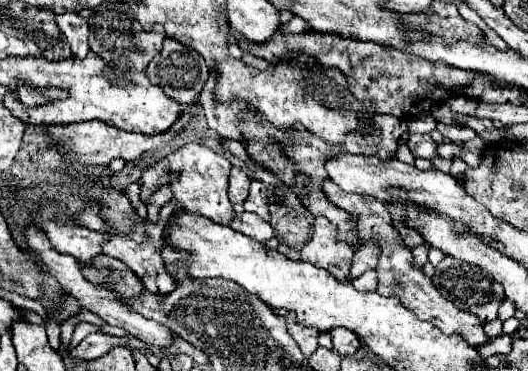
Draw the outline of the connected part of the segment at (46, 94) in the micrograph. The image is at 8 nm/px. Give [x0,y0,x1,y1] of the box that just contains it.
[18,82,68,104]

